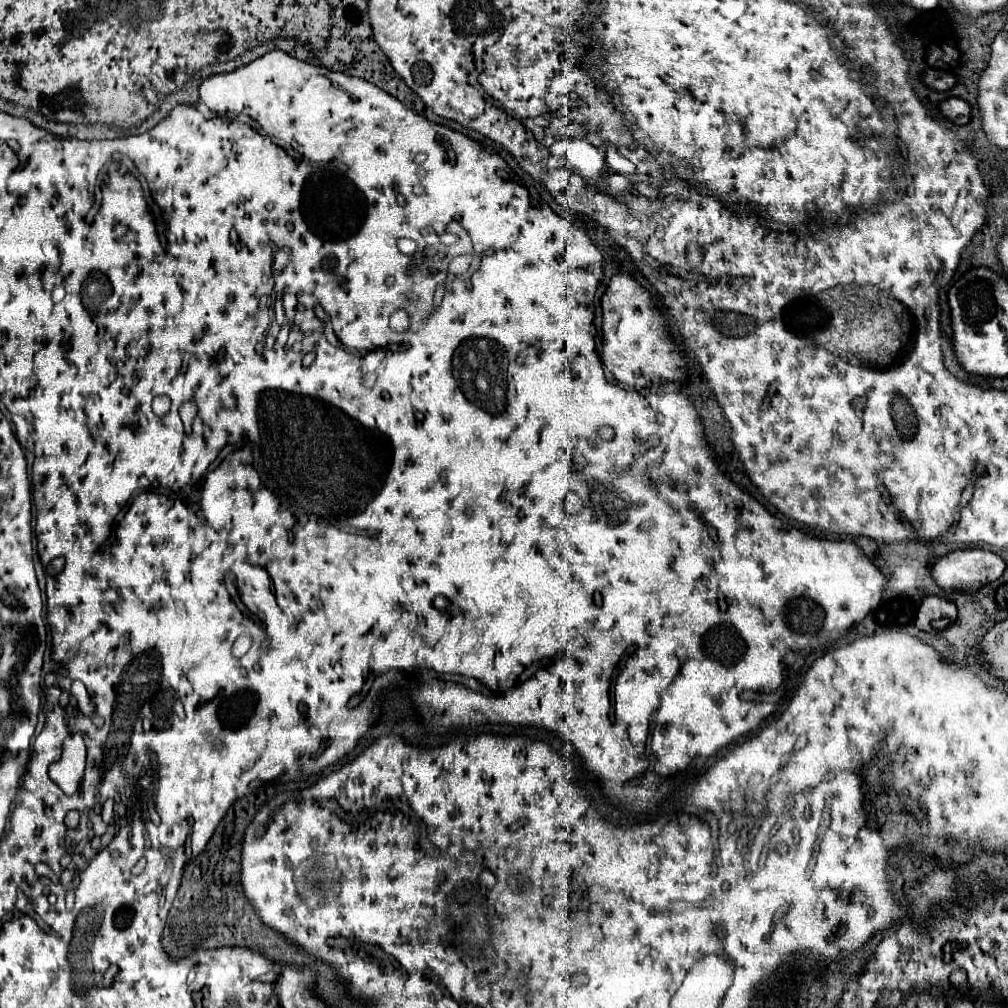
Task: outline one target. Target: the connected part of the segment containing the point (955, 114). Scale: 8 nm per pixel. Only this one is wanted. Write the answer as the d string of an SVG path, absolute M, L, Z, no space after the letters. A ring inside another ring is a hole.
M956 97L946 99L946 101L940 103L938 109L940 109L940 113L942 113L948 121L952 121L954 125L966 125L966 123L970 121L970 107L968 107L968 103L962 101L962 99L956 99Z

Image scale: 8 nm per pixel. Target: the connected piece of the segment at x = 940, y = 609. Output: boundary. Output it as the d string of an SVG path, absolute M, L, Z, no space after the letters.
M926 597L918 609L918 615L916 615L916 627L924 633L932 633L934 631L934 621L940 621L942 617L946 617L950 623L954 621L954 613L956 613L956 607L954 603L942 599L942 597Z

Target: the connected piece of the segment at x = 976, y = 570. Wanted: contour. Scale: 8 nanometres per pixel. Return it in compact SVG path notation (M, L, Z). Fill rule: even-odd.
M964 549L940 557L930 575L940 589L960 589L968 583L992 583L1004 571L1004 561L982 549Z

